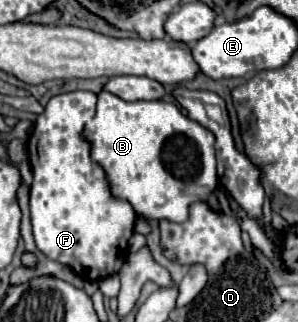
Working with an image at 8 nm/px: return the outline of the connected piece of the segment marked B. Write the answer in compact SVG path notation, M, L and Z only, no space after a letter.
M101 91L97 113L83 127L83 139L91 147L91 159L103 167L111 195L129 201L135 213L145 219L183 223L189 217L189 205L205 201L219 185L213 133L191 121L173 103L129 103Z

